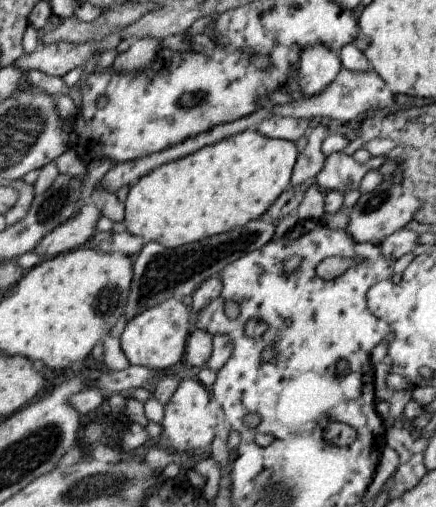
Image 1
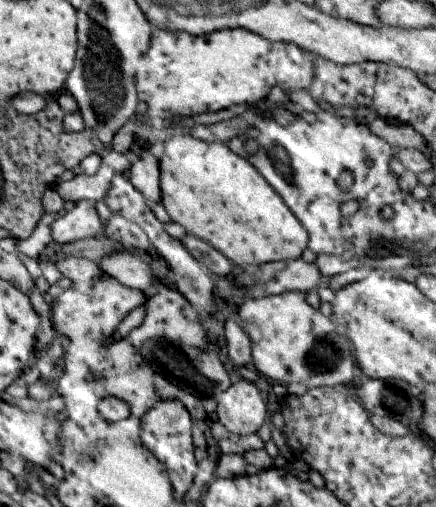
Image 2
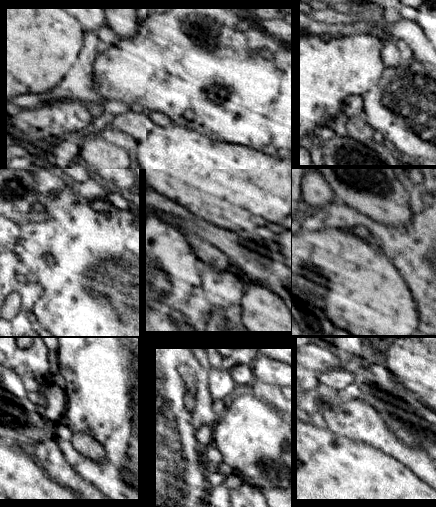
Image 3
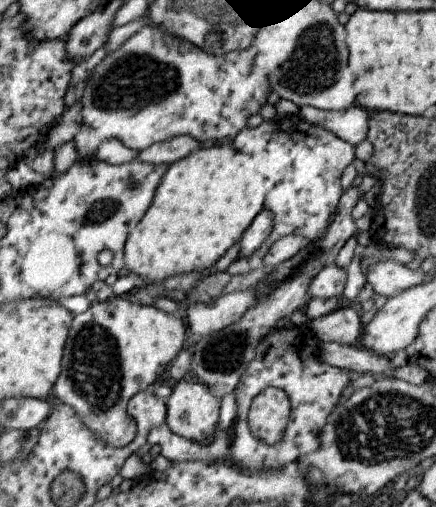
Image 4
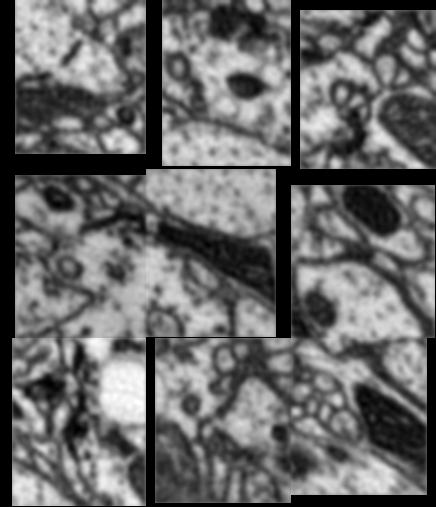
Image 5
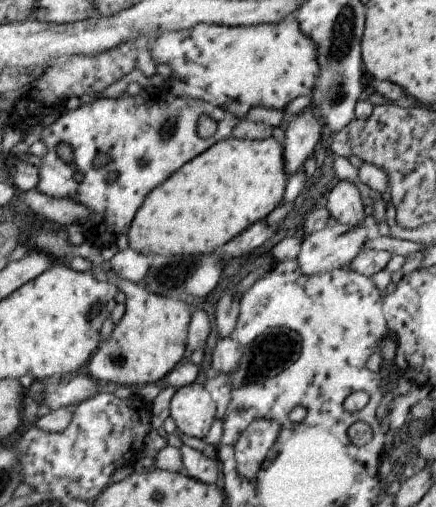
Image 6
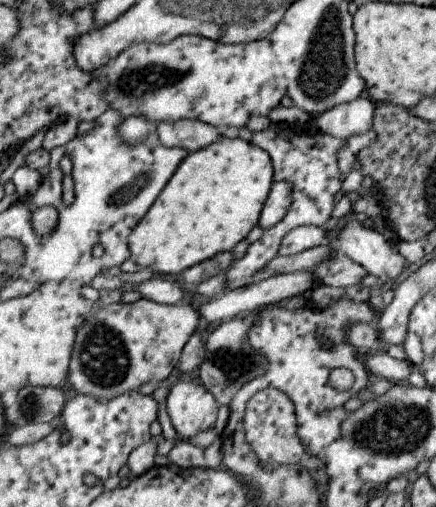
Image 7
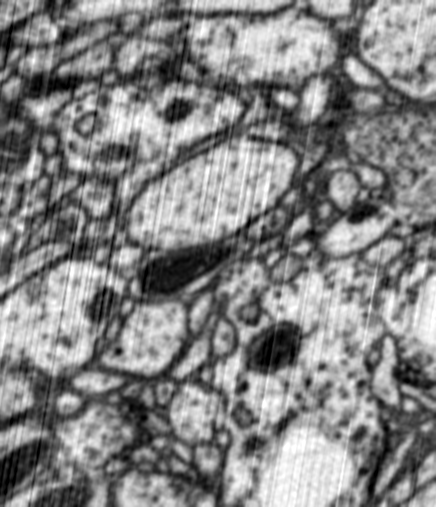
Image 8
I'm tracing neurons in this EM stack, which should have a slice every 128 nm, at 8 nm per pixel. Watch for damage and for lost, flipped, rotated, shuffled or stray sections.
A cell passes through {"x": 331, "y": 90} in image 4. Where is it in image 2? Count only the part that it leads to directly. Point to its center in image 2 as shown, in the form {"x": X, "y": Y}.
{"x": 112, "y": 36}

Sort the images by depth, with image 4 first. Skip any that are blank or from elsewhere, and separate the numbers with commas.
4, 7, 2, 6, 8, 1, 5, 3

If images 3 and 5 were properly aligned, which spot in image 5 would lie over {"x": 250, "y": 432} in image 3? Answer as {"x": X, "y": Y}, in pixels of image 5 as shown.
{"x": 249, "y": 417}

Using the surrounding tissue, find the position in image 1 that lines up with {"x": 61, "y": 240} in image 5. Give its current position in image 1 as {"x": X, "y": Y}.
{"x": 389, "y": 234}

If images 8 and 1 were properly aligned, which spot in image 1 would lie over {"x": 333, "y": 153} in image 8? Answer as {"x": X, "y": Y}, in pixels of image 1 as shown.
{"x": 333, "y": 153}

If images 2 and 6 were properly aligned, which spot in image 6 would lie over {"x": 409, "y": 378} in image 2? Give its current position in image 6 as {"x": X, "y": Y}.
{"x": 26, "y": 378}

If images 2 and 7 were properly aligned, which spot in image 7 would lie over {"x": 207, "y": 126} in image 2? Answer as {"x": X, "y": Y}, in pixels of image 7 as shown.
{"x": 228, "y": 126}

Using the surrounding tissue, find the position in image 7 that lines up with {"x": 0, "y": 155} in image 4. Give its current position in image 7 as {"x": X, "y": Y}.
{"x": 0, "y": 155}

